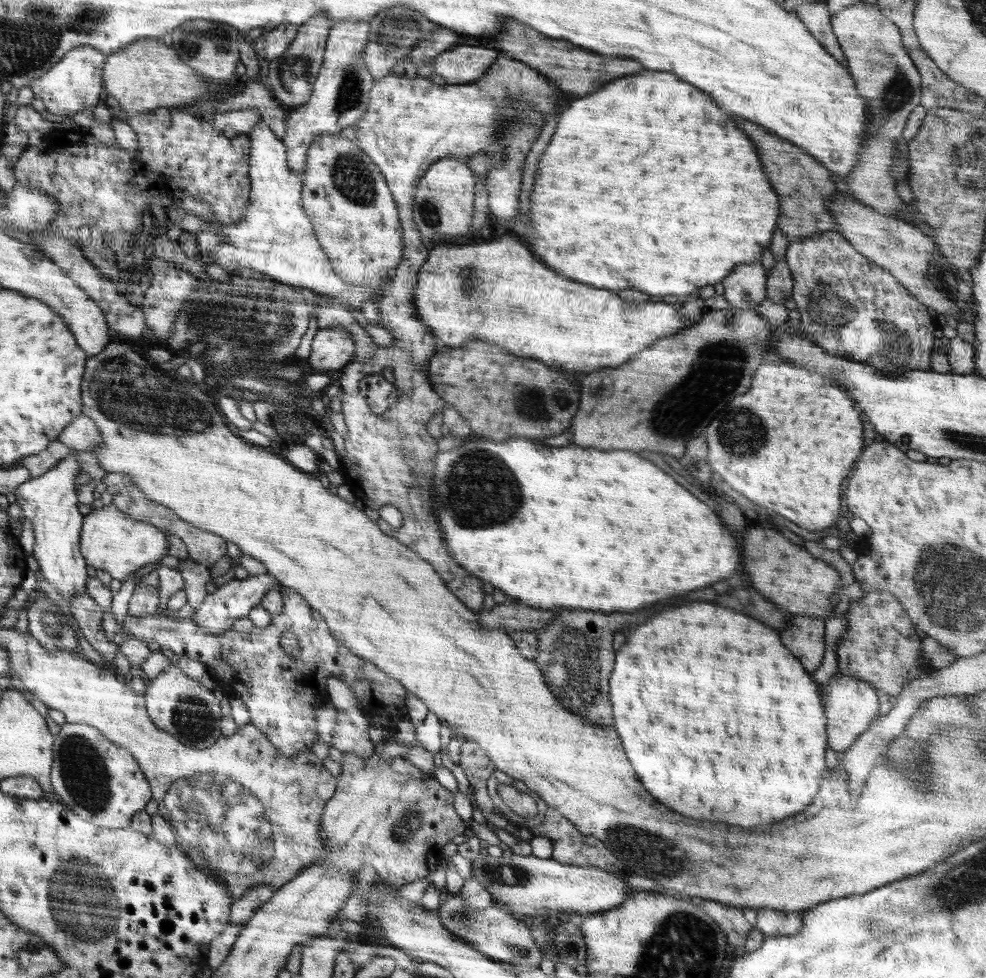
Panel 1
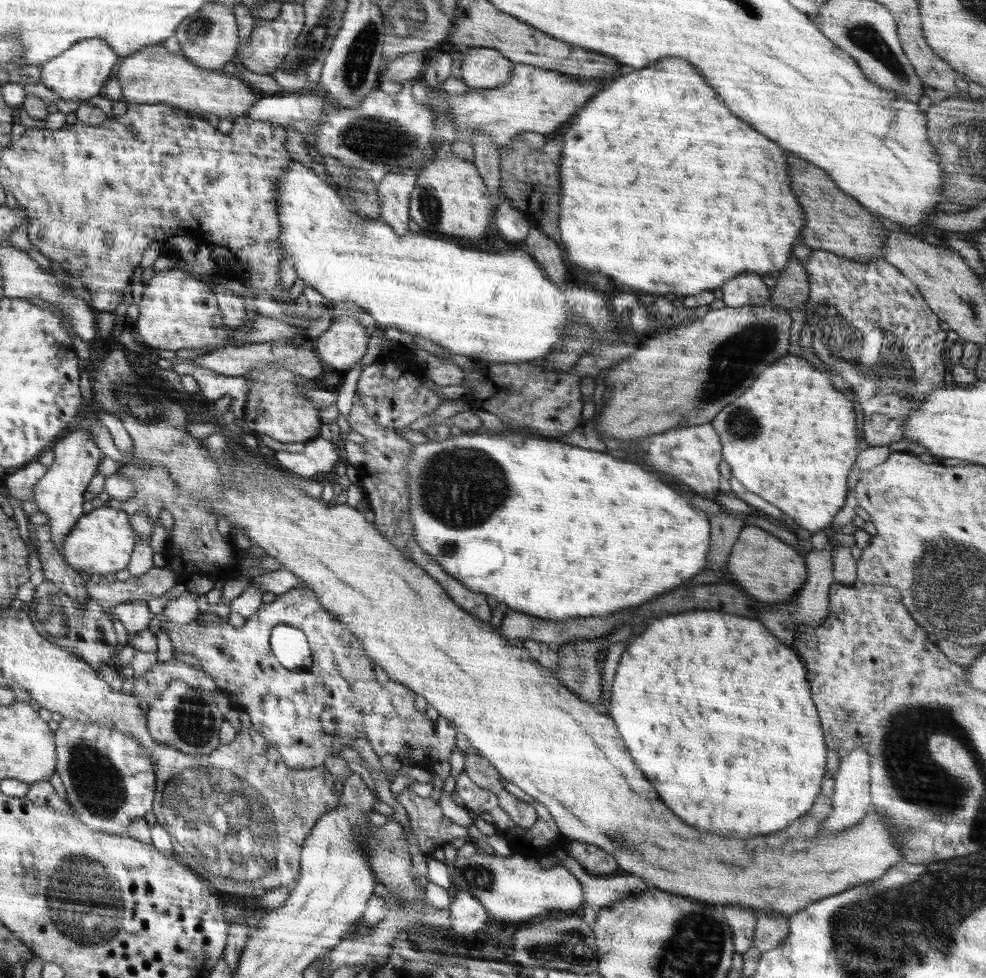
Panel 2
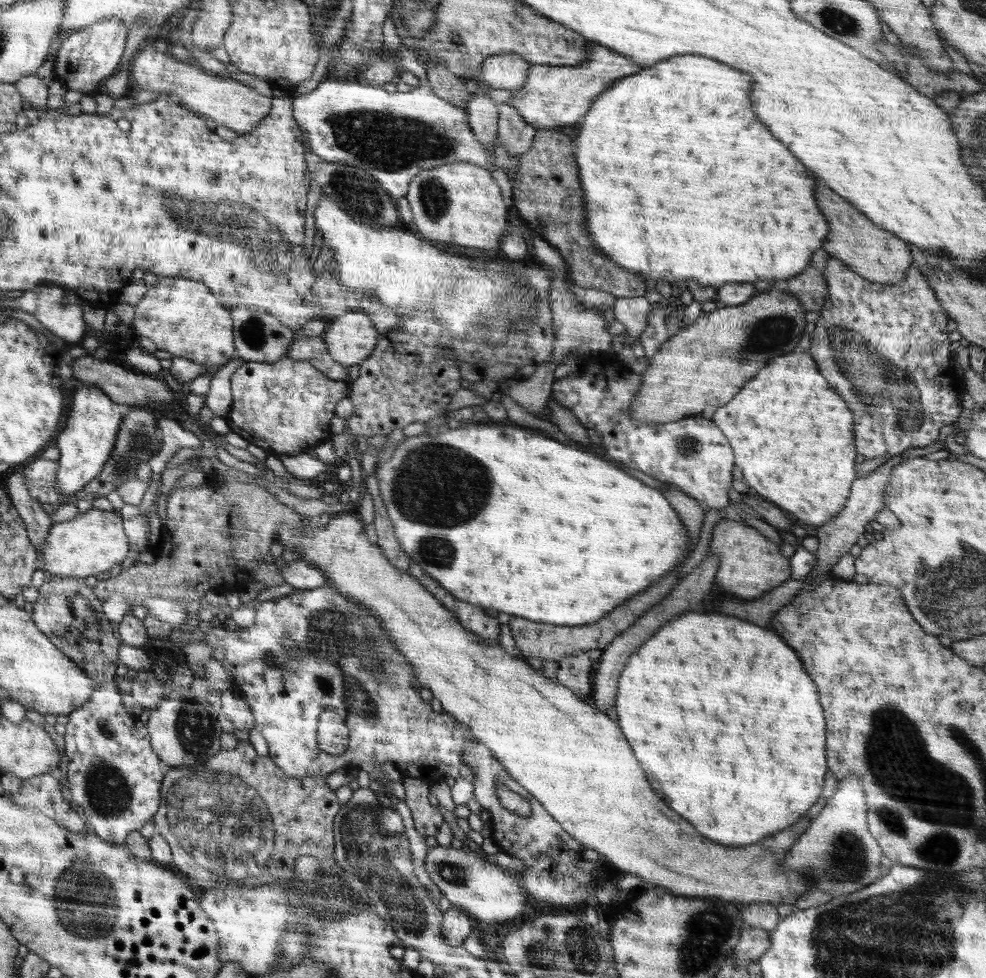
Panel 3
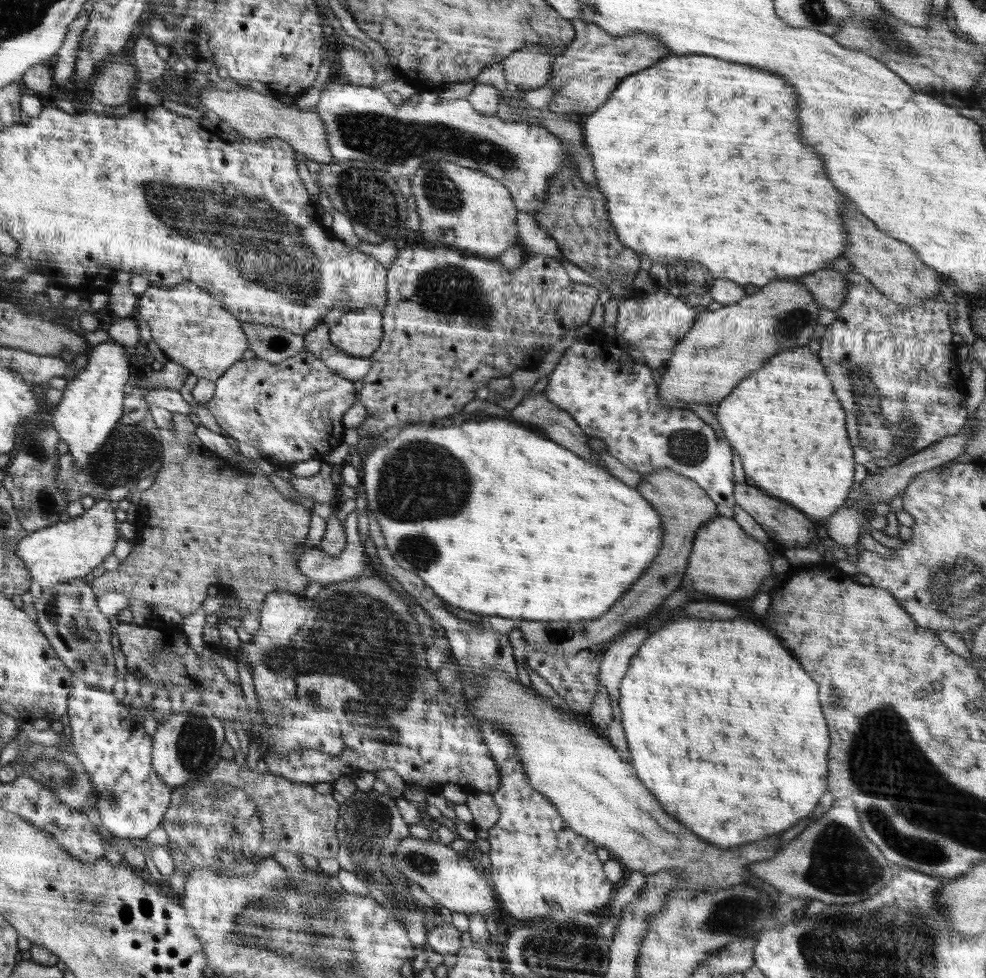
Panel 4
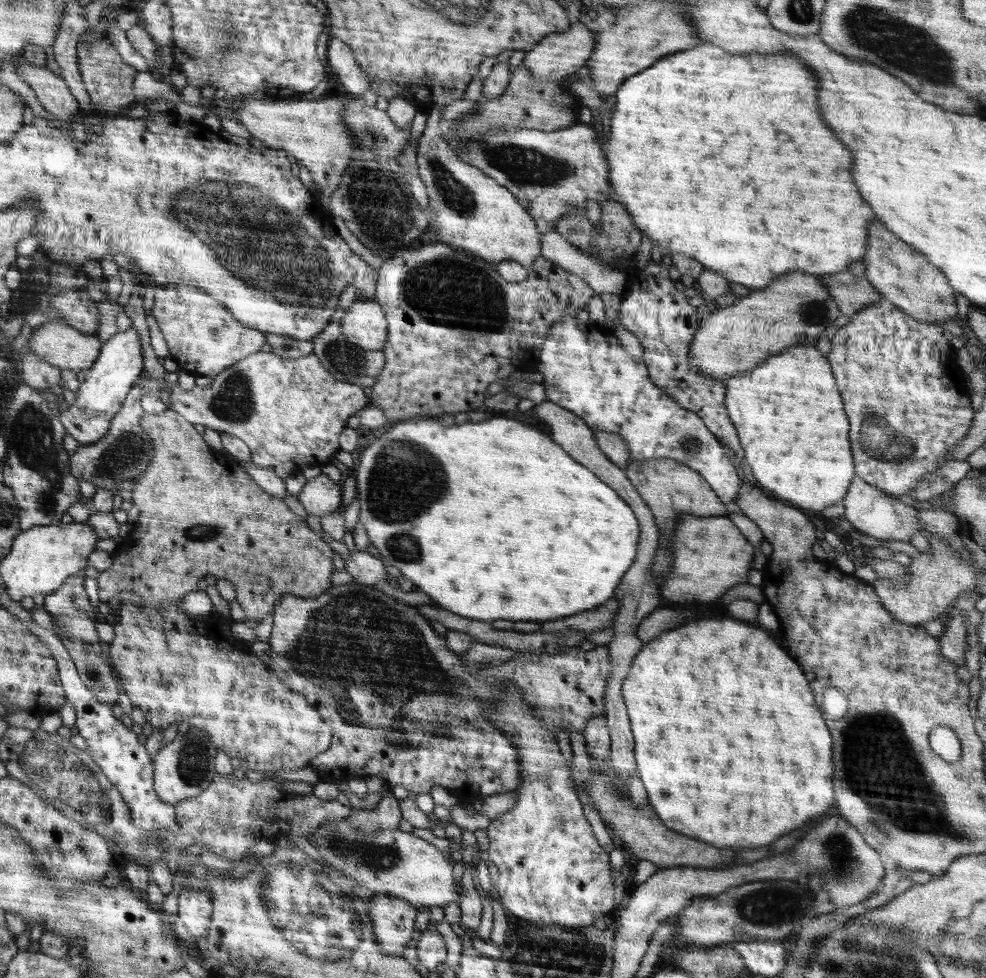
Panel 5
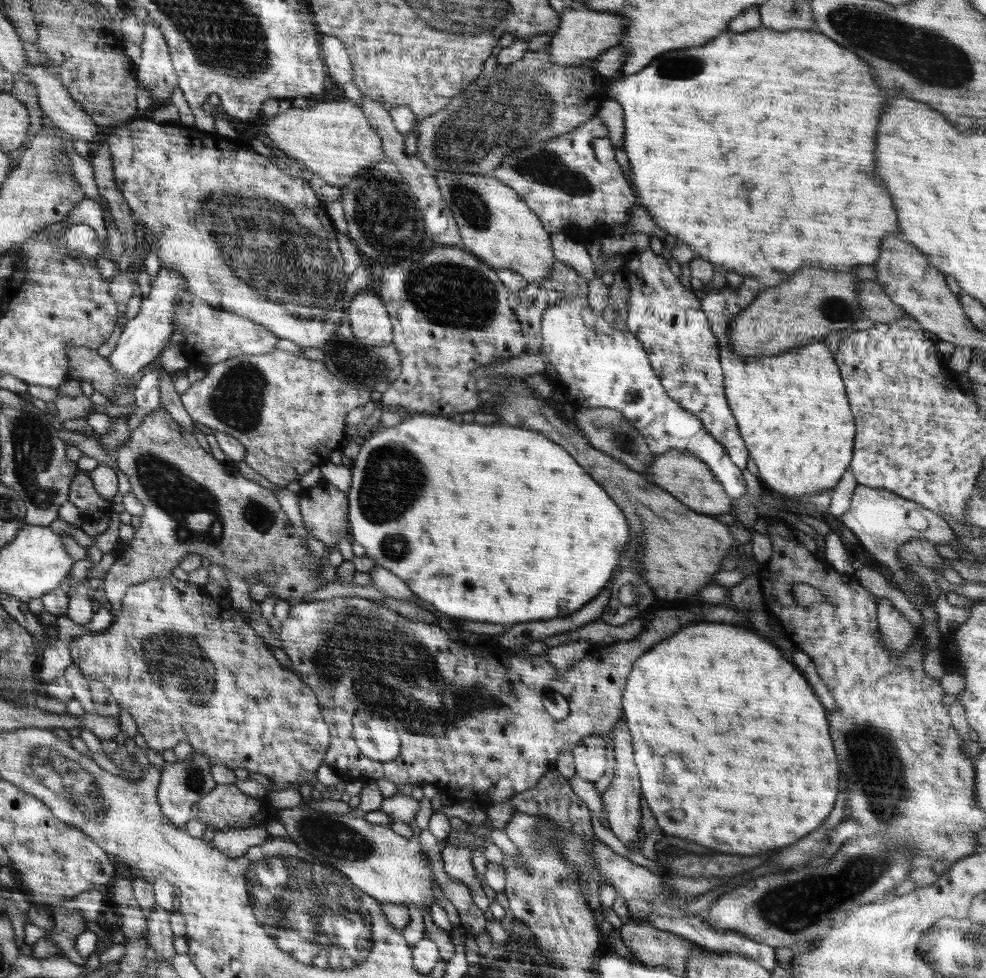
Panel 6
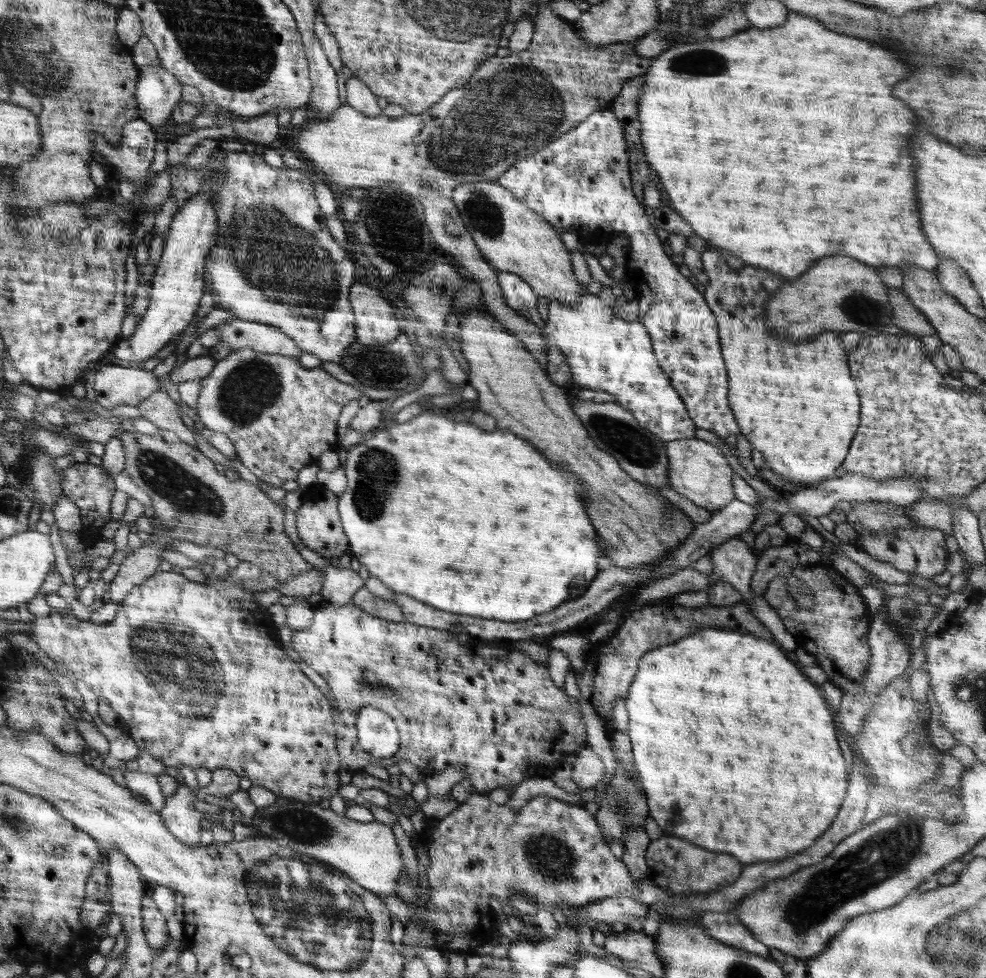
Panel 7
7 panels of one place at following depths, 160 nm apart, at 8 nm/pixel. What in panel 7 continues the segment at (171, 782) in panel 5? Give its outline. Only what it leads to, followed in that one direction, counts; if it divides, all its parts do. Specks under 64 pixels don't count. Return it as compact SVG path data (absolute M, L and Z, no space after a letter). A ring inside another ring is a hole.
M178 782L178 789L165 800L160 815L165 827L188 846L199 846L201 838L200 820L204 814L194 809L196 794L185 783Z

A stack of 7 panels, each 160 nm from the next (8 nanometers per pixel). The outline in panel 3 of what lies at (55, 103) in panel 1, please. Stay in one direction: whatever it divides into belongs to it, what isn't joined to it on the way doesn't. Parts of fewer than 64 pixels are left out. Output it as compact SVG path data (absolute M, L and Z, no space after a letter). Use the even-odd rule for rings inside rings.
M100 20L90 28L82 28L80 32L70 34L57 52L54 65L55 79L67 90L74 88L75 91L84 90L86 94L94 94L96 84L114 75L119 69L126 41L126 28L120 20Z

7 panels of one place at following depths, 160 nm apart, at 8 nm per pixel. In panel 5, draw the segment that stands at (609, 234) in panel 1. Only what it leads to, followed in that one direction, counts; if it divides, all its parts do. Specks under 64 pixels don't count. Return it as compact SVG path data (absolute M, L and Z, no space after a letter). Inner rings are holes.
M700 44L686 52L666 55L652 66L645 68L644 72L628 77L618 87L614 98L616 98L616 104L614 104L611 117L610 139L608 139L608 146L602 144L603 151L608 156L607 162L610 164L608 166L610 180L608 181L618 194L614 196L616 200L622 202L624 198L624 206L630 218L634 220L636 228L640 228L646 236L650 236L654 246L660 246L660 248L668 246L674 252L684 252L692 256L694 260L702 262L706 268L714 272L722 272L722 276L728 278L730 282L736 278L734 282L755 290L768 286L778 276L790 270L804 270L816 276L828 275L846 271L854 261L862 260L869 239L868 222L872 222L876 216L856 190L852 168L850 168L854 164L854 156L836 138L836 134L830 132L830 128L820 118L818 84L814 80L814 74L796 56L792 54L770 54L770 56L744 54L742 56L742 54L728 54L716 44Z

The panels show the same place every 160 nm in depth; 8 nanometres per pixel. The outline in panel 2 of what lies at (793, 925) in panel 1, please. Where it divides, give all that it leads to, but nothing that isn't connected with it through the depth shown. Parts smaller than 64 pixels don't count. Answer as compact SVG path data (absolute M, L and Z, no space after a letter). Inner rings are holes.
M785 914L776 916L760 916L756 923L754 934L754 944L760 953L766 953L771 949L776 949L781 941L788 936L788 917Z

